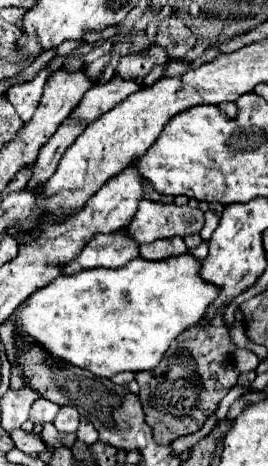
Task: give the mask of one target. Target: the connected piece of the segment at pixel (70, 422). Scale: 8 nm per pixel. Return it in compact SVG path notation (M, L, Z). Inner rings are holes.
M63 406L63 408L59 410L59 414L55 416L53 424L55 424L55 428L57 428L59 432L65 432L65 434L75 432L77 426L79 426L79 412L77 412L75 408L71 408L71 406Z

